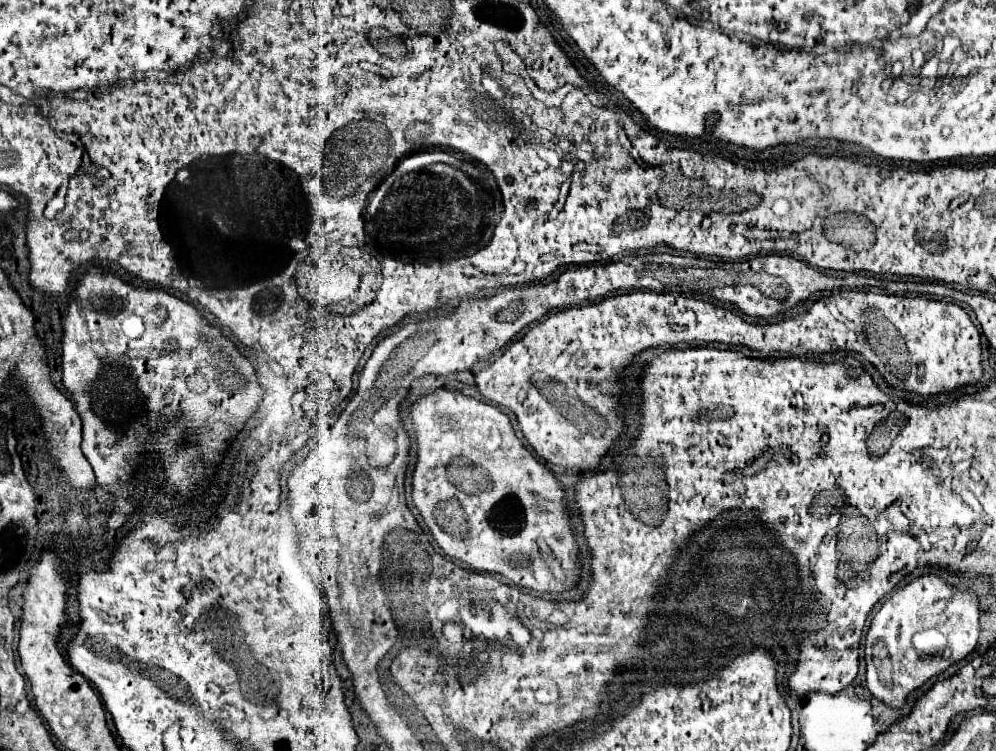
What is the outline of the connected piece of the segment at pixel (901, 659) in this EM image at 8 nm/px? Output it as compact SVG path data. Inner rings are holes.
M936 574L914 578L884 602L868 630L868 688L872 696L900 710L932 676L974 652L978 632L978 598L972 590L956 590Z

